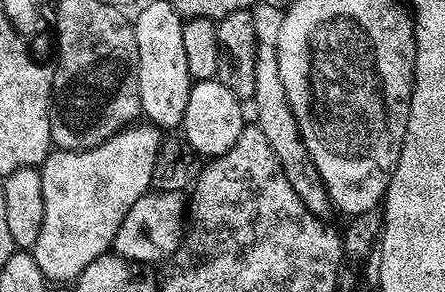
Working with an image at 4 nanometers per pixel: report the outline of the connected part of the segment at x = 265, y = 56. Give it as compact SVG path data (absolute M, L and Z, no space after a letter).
M259 44L256 51L256 79L252 106L259 131L268 139L268 147L276 151L276 159L280 159L280 167L284 175L288 175L288 183L292 183L292 191L300 195L300 203L312 211L312 215L325 218L326 212L331 212L330 196L324 187L312 159L308 155L308 147L298 130L296 117L292 115L292 107L284 95L284 83L280 79L280 63L278 50L273 44Z

